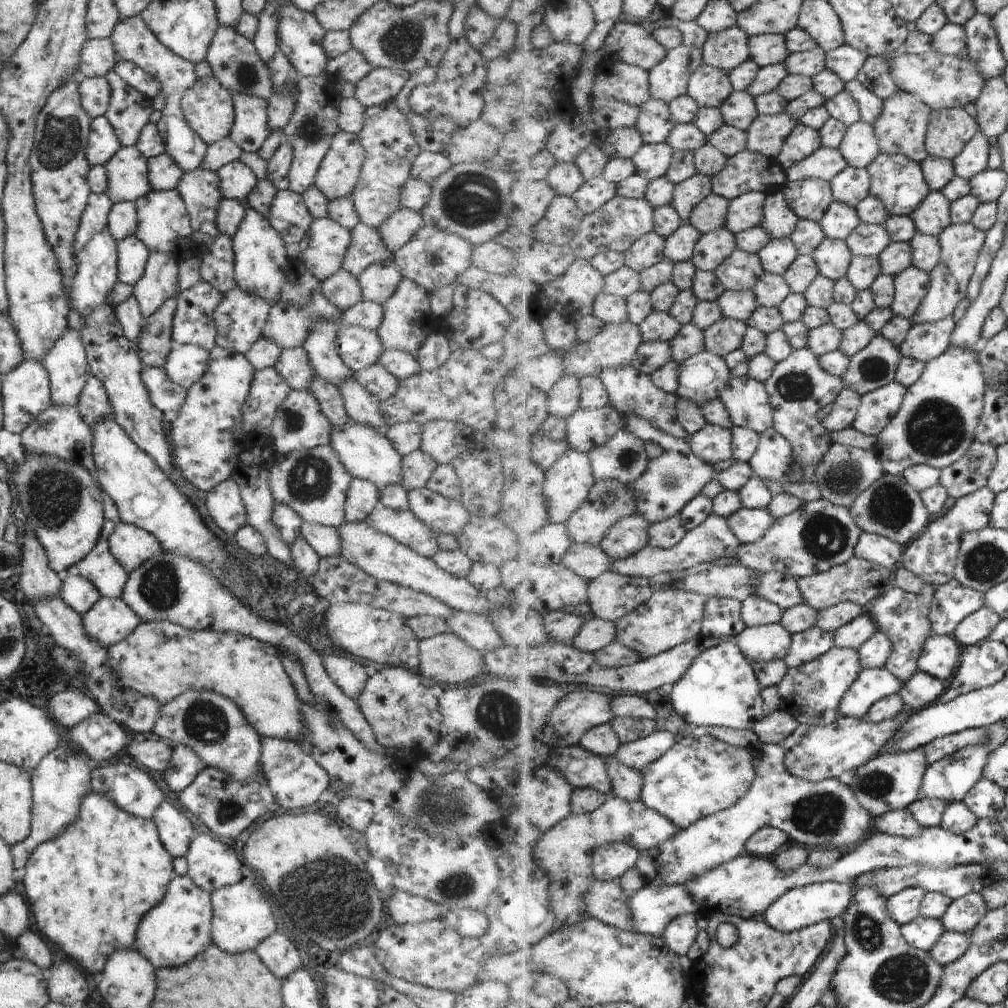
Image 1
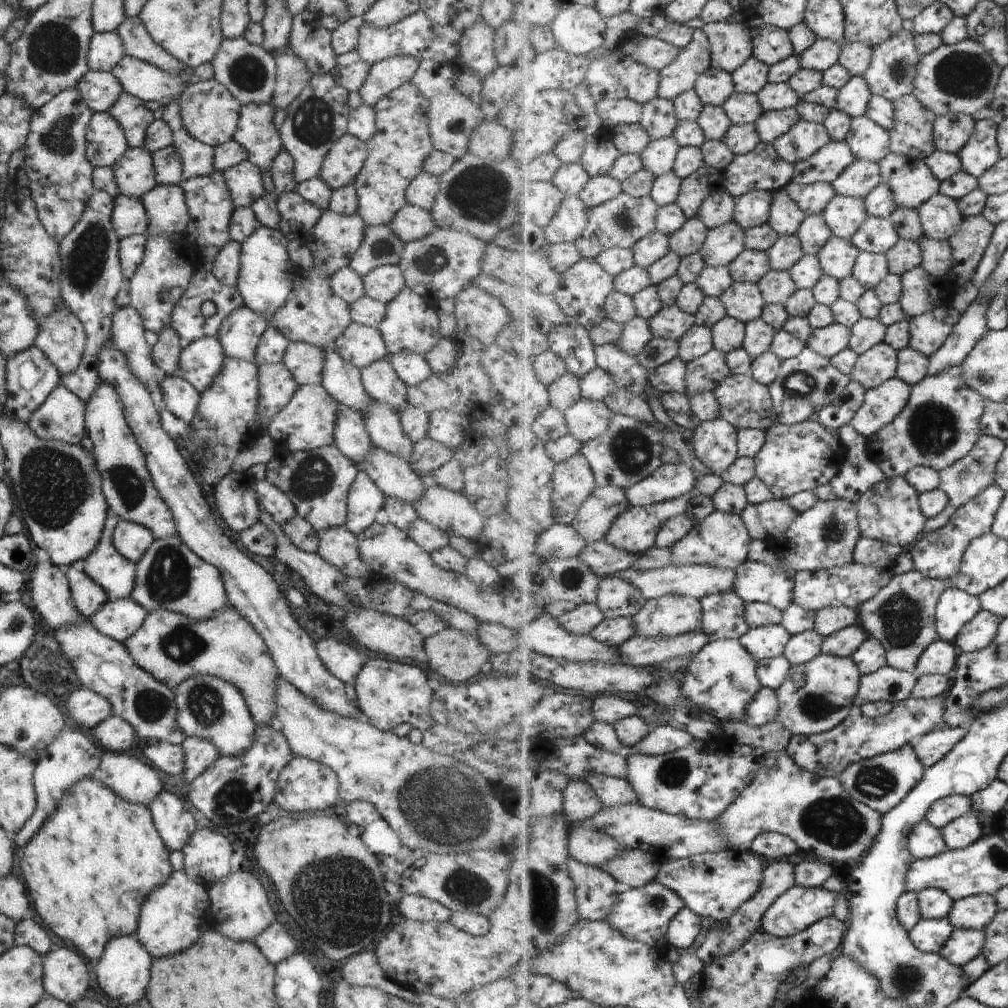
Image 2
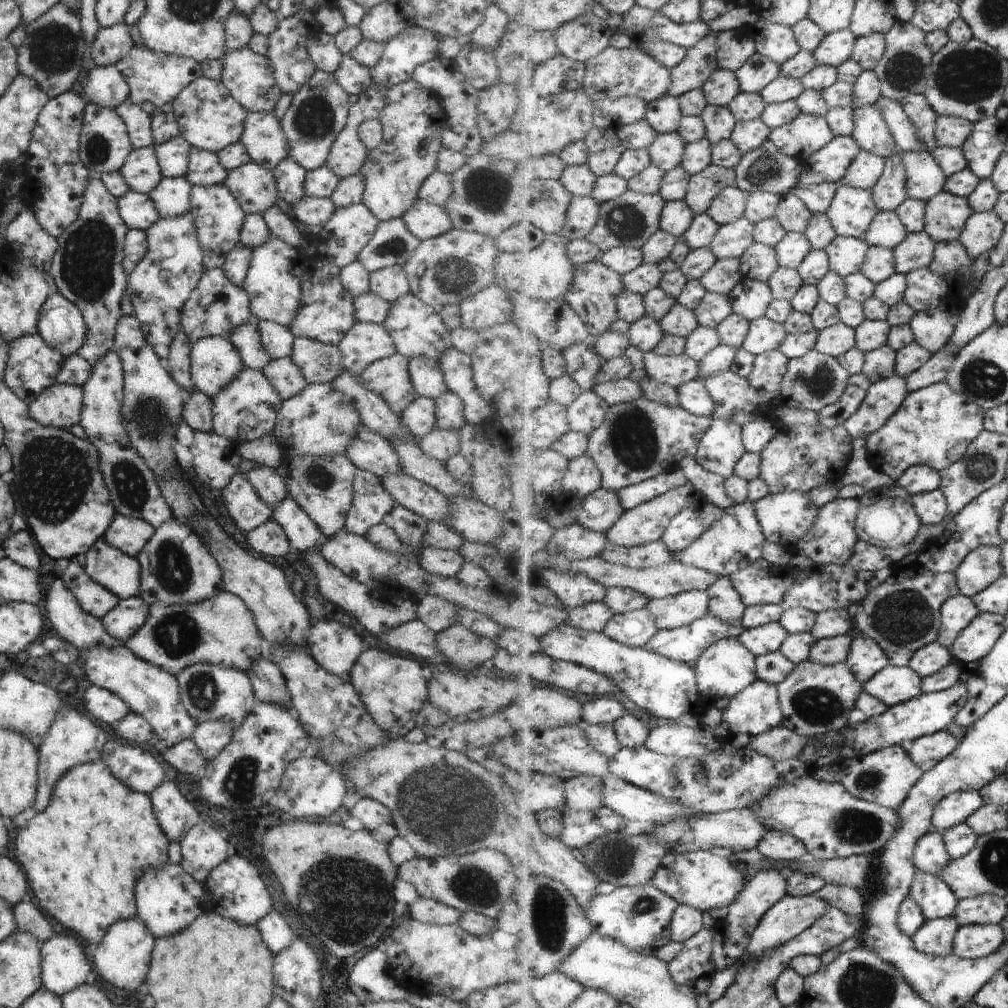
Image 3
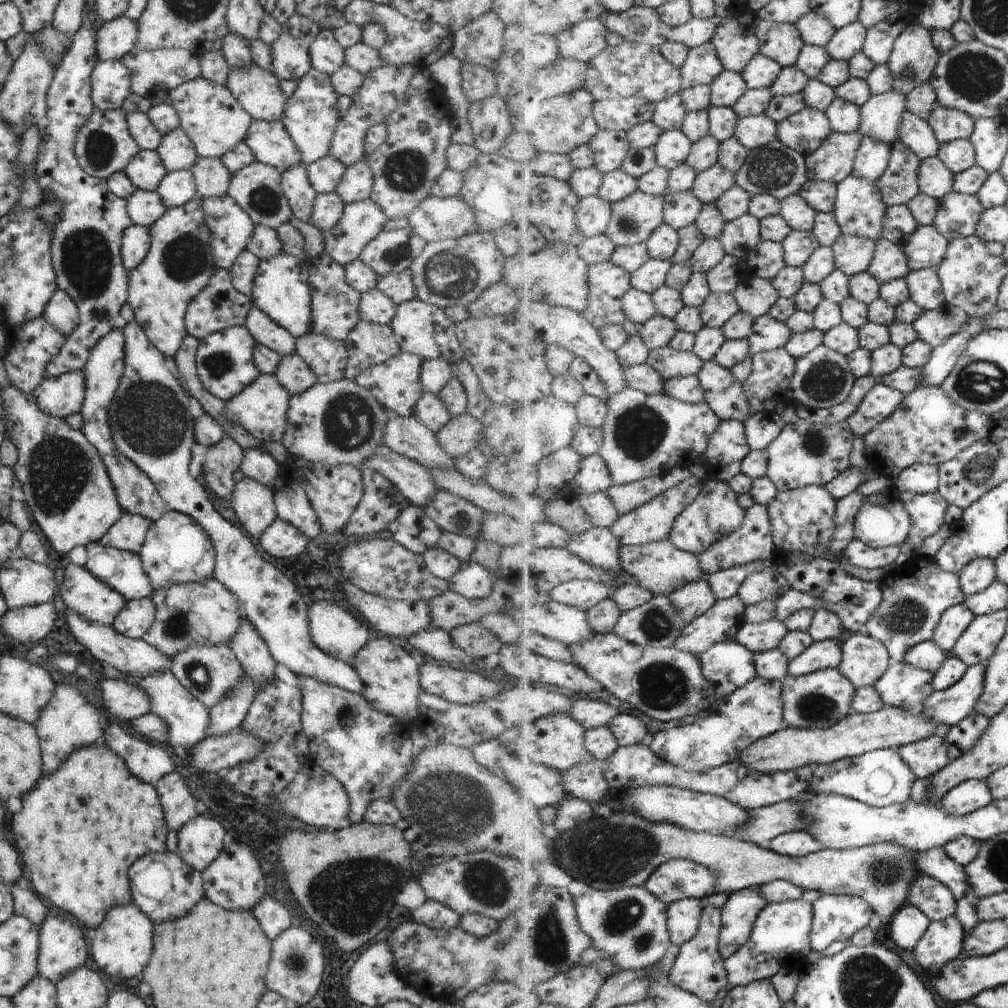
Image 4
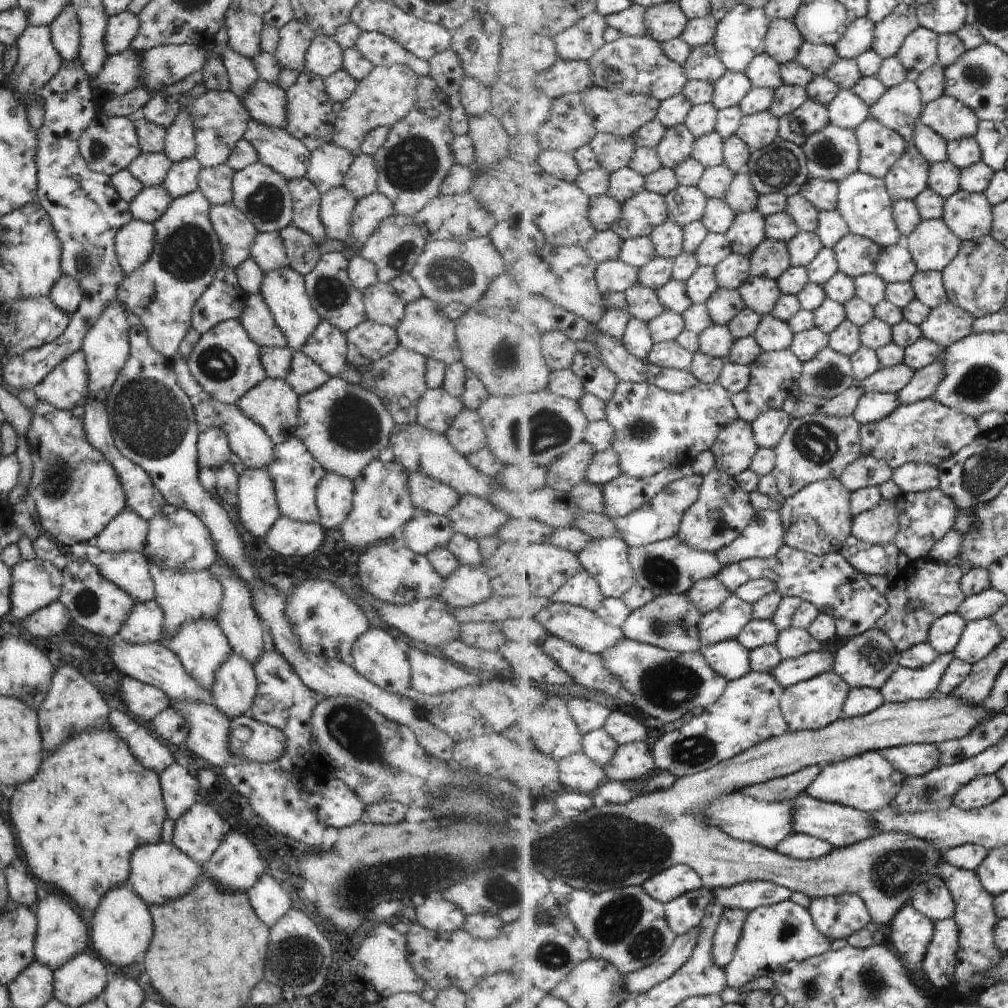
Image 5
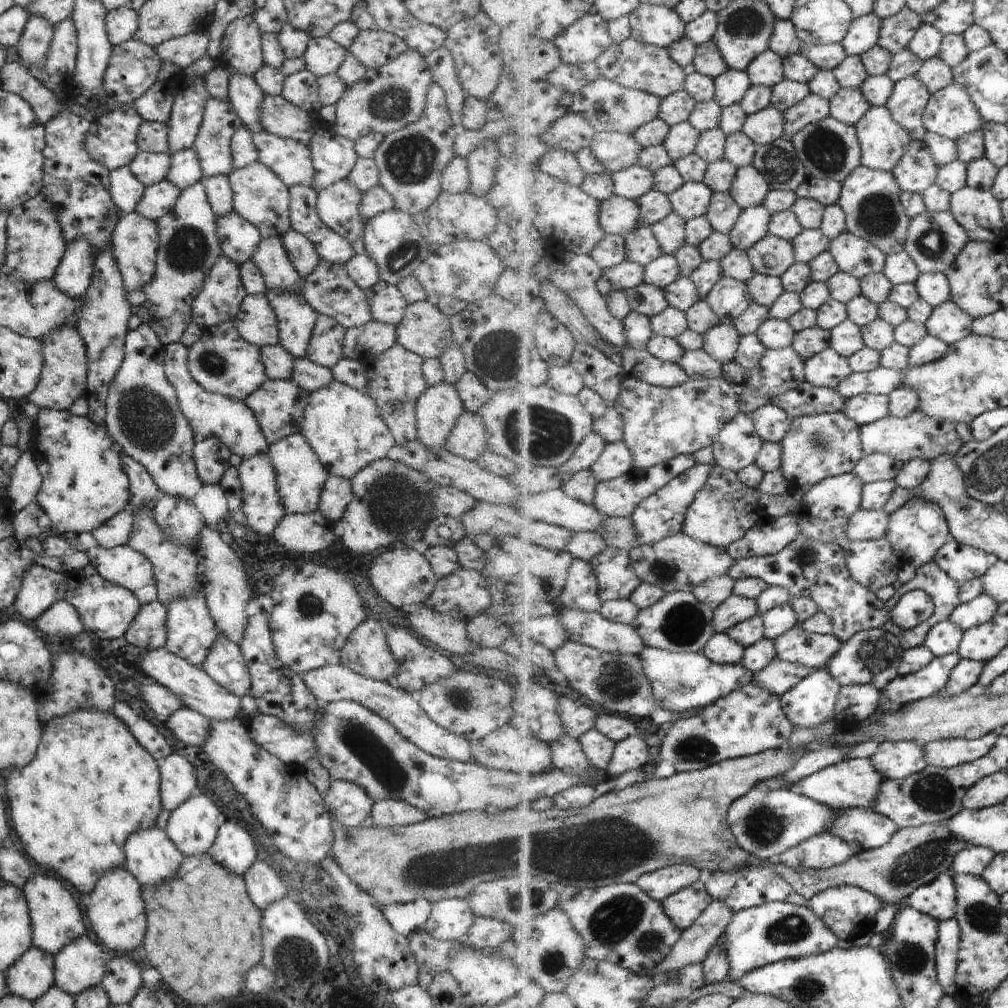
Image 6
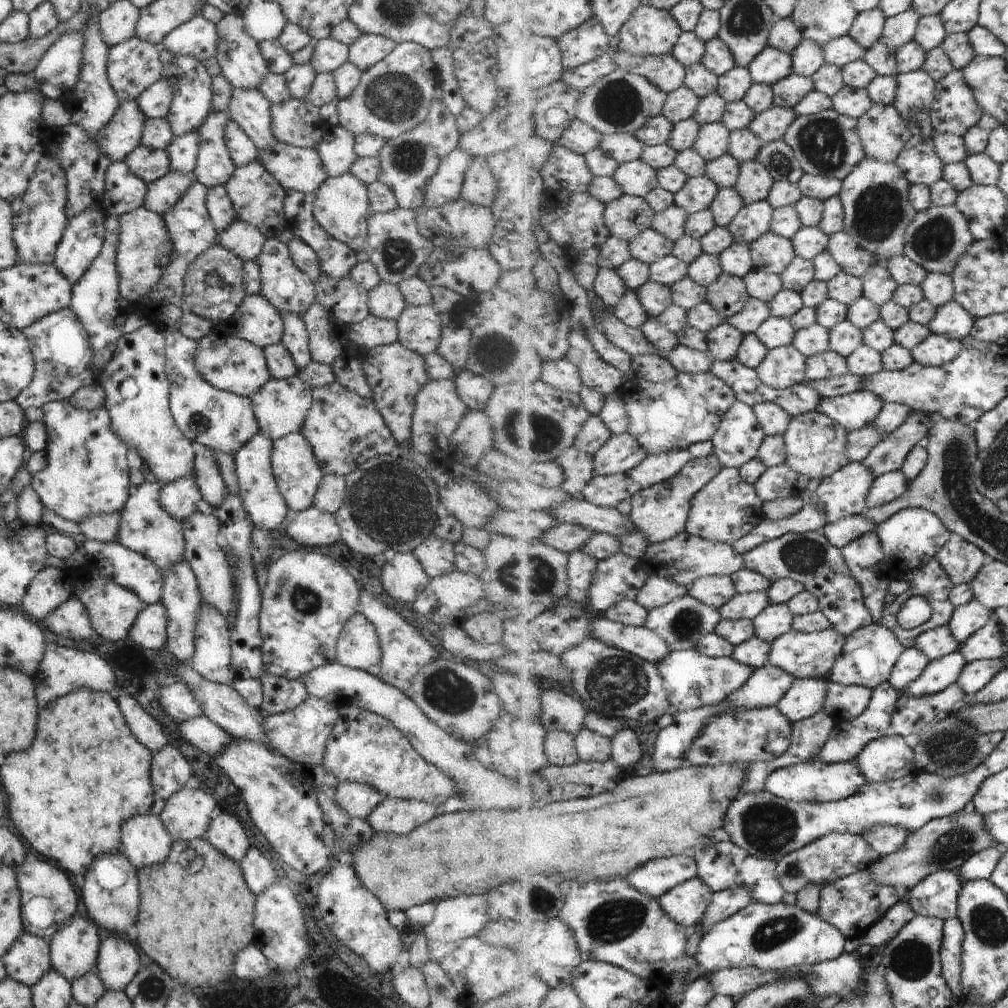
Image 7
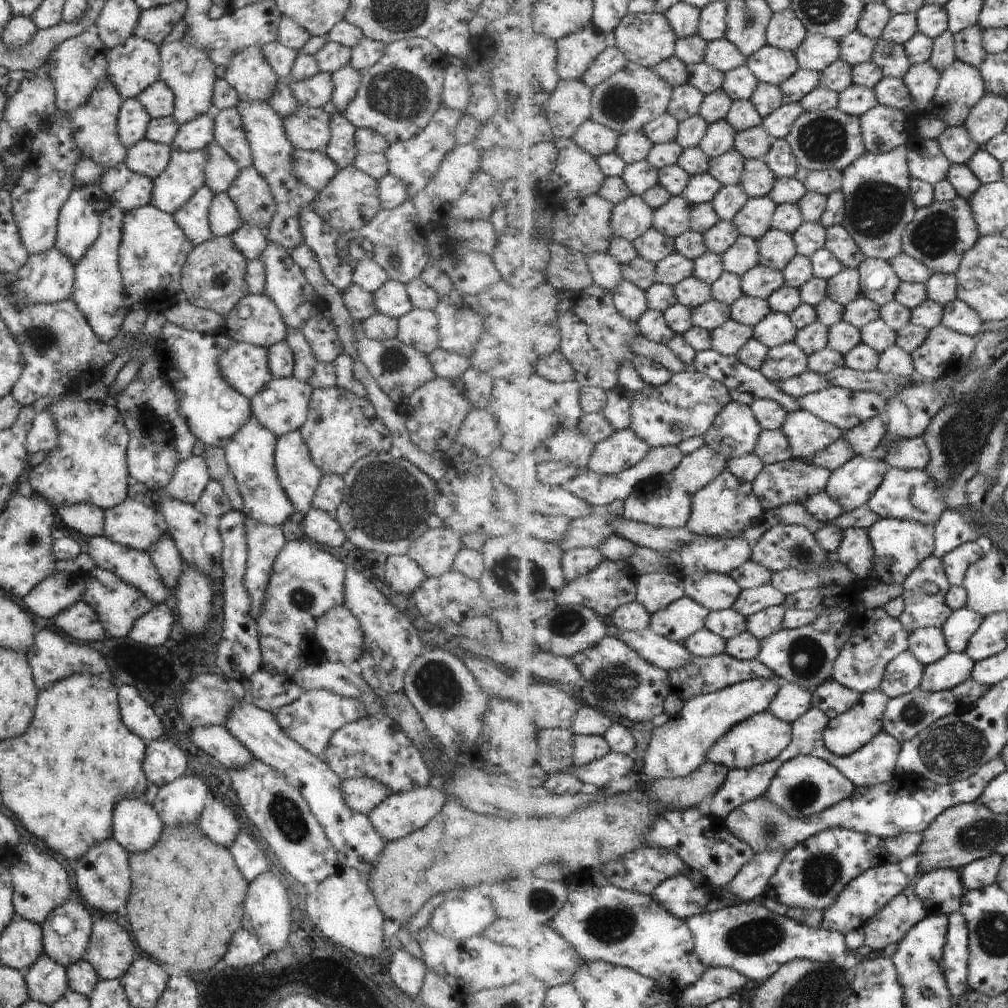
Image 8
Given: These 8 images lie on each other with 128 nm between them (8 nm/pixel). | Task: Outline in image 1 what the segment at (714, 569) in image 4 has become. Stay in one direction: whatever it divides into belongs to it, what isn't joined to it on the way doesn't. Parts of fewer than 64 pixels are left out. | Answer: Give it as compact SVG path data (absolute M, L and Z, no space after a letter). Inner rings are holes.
M711 513L711 516L703 524L688 531L677 546L664 549L647 545L632 557L614 561L612 570L625 576L650 579L664 572L683 572L683 570L689 570L698 564L713 562L713 560L719 560L719 558L733 558L737 554L739 546L742 546L742 544L733 534L727 519Z

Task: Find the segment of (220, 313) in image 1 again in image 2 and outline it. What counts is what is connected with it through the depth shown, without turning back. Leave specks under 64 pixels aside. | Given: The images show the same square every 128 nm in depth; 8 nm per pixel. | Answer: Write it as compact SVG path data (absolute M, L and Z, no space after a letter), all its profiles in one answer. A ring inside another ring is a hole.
M239 306L235 312L231 312L229 316L223 318L216 339L221 343L223 354L226 357L251 362L255 365L255 348L257 348L260 334L263 334L267 325L265 318L253 314L253 310L249 310L247 306Z

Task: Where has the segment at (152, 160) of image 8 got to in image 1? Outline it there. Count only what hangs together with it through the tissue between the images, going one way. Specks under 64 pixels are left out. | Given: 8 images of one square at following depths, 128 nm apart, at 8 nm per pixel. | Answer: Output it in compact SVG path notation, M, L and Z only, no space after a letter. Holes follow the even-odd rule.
M134 146L123 147L104 164L107 186L105 196L112 204L137 200L150 190L147 180L146 158Z

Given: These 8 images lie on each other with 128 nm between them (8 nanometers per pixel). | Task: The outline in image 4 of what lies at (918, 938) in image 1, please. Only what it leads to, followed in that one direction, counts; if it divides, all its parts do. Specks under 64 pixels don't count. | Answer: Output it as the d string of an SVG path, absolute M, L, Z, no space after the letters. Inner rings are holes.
M960 919L933 921L928 933L914 951L917 963L935 979L964 950L965 930Z

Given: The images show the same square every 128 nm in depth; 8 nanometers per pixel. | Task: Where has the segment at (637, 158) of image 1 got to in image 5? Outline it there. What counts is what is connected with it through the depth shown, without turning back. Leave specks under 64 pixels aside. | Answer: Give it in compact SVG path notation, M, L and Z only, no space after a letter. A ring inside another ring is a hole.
M685 124L669 128L656 149L663 166L675 170L686 162L692 157L696 140Z

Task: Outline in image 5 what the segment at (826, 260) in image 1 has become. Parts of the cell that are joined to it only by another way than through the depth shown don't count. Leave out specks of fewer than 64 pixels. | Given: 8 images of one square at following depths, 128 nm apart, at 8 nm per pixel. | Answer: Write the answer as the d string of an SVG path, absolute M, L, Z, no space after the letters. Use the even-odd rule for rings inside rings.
M847 234L835 246L840 271L853 279L874 273L877 269L883 248L875 242L855 234Z

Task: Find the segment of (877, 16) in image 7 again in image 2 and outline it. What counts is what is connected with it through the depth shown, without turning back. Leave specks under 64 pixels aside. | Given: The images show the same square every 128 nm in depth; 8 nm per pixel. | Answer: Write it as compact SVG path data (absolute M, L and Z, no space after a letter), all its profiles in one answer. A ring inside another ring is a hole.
M817 39L815 44L799 55L801 69L827 72L832 66L840 62L843 45L829 39Z

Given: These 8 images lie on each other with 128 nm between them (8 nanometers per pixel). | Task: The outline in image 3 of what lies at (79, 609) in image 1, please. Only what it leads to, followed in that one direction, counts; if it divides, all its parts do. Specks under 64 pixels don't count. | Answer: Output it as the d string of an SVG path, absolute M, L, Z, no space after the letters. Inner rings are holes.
M73 559L69 560L67 567L61 572L59 580L73 594L81 611L94 618L101 619L119 600L117 596L113 596L100 584L88 578L84 568Z

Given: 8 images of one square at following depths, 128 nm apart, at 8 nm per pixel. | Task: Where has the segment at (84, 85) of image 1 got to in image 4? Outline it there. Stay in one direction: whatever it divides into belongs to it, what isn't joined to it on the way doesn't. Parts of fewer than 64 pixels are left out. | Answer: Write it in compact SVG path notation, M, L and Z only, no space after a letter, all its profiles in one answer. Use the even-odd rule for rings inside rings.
M97 60L90 74L90 98L96 109L107 111L110 104L117 100L122 104L129 90L129 70L120 60Z

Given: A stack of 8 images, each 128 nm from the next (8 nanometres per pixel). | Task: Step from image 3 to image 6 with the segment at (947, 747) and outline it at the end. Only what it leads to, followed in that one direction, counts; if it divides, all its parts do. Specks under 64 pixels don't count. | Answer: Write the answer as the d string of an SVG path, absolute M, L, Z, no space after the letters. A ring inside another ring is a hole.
M883 741L870 758L873 767L887 779L907 779L927 768L923 744L915 741Z

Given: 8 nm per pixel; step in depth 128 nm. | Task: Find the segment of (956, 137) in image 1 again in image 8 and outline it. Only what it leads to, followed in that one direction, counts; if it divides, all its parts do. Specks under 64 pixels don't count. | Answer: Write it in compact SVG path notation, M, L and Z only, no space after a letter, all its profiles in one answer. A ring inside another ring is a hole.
M958 59L940 76L941 83L934 100L943 104L939 115L935 116L941 118L946 127L965 125L973 108L987 94L980 68Z

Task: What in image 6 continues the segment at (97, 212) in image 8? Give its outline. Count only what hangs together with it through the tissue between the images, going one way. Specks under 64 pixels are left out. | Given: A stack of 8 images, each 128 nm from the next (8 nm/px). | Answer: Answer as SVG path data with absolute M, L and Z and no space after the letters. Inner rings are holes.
M76 237L66 244L52 277L52 284L62 294L78 300L91 281L94 249L86 237Z

